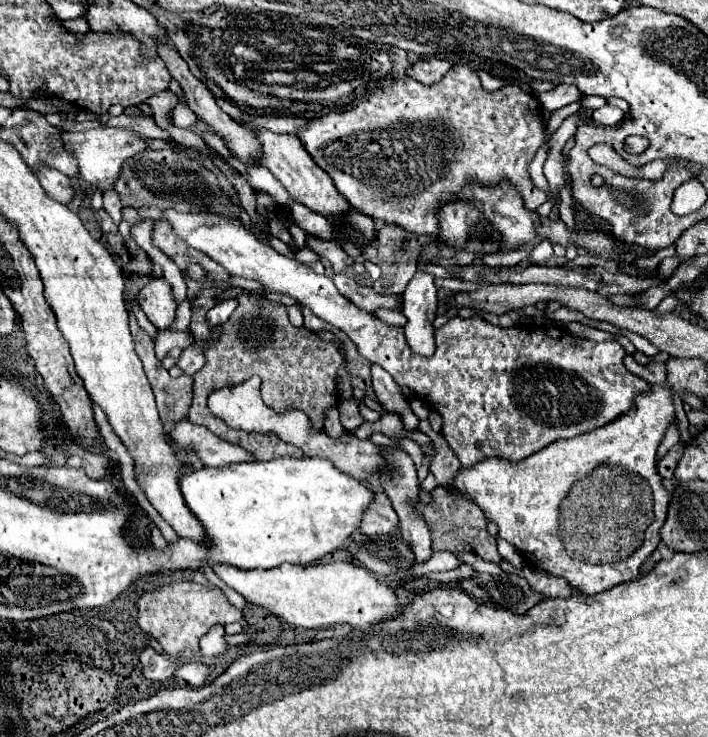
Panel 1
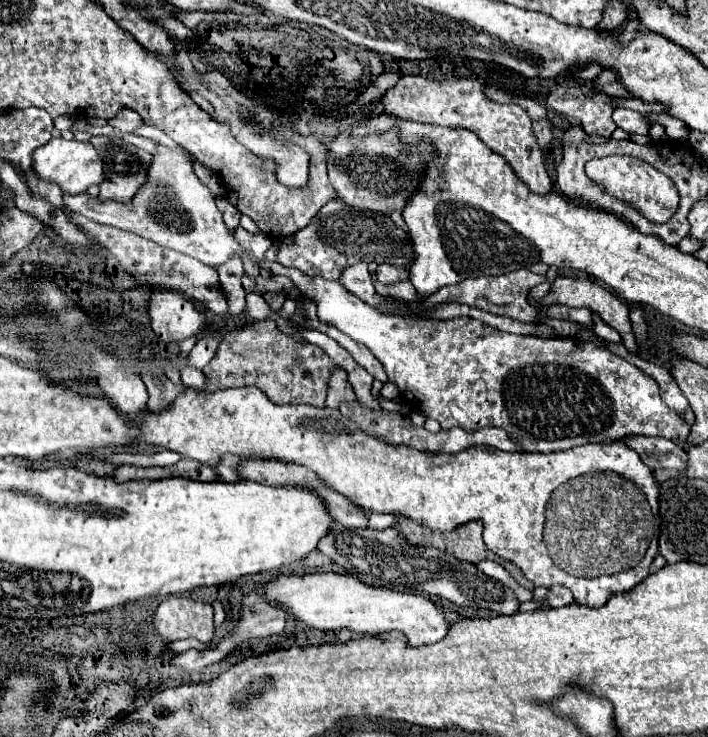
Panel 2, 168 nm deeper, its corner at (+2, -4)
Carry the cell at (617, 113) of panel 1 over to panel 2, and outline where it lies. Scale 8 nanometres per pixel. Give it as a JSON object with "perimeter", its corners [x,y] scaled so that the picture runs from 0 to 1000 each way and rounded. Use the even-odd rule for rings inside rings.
{"perimeter":[[[870,148],[867,151],[867,167],[876,172],[876,175],[881,175],[881,178],[887,178],[887,180],[901,180],[901,183],[915,183],[915,178],[918,178],[918,164],[907,156],[907,153],[898,153],[898,151],[893,151],[893,148]]]}

